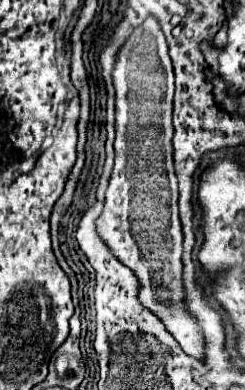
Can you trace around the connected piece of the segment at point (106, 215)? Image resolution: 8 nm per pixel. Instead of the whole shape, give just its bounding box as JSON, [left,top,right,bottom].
[95,17,205,359]

